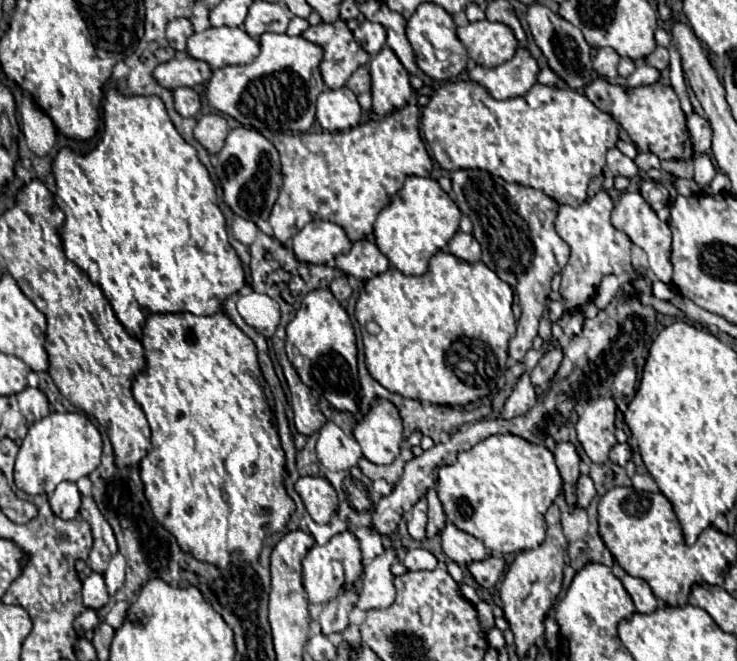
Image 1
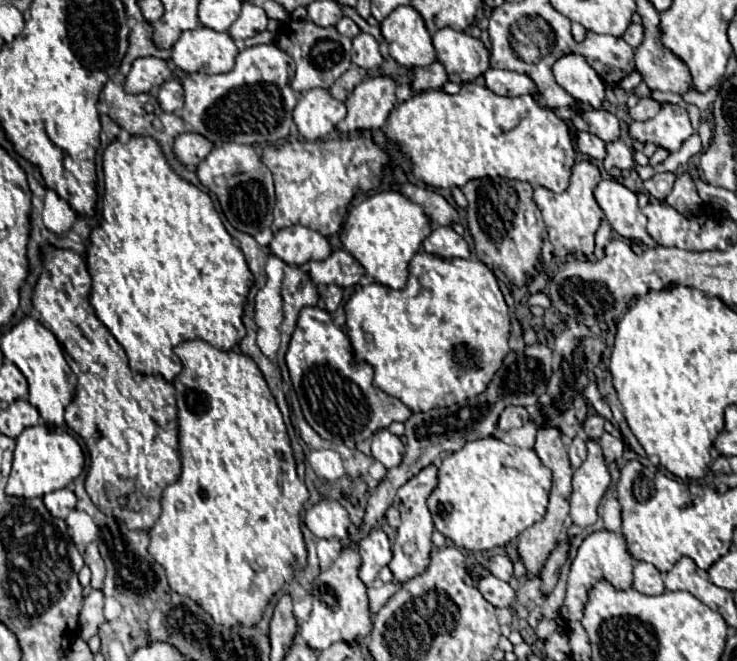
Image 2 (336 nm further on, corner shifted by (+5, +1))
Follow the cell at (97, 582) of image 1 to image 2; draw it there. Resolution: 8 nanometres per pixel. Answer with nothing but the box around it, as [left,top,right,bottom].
[79,591,103,641]

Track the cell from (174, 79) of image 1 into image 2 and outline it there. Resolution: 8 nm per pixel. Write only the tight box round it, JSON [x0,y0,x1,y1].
[125,57,173,93]

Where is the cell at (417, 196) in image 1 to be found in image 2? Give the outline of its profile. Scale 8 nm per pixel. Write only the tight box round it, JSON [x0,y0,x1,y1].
[341,189,431,289]

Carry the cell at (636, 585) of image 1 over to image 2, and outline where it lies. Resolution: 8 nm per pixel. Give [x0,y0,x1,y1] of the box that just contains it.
[633,561,665,595]

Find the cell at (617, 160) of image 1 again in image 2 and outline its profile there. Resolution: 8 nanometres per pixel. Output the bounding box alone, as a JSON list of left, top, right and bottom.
[575,133,607,161]

